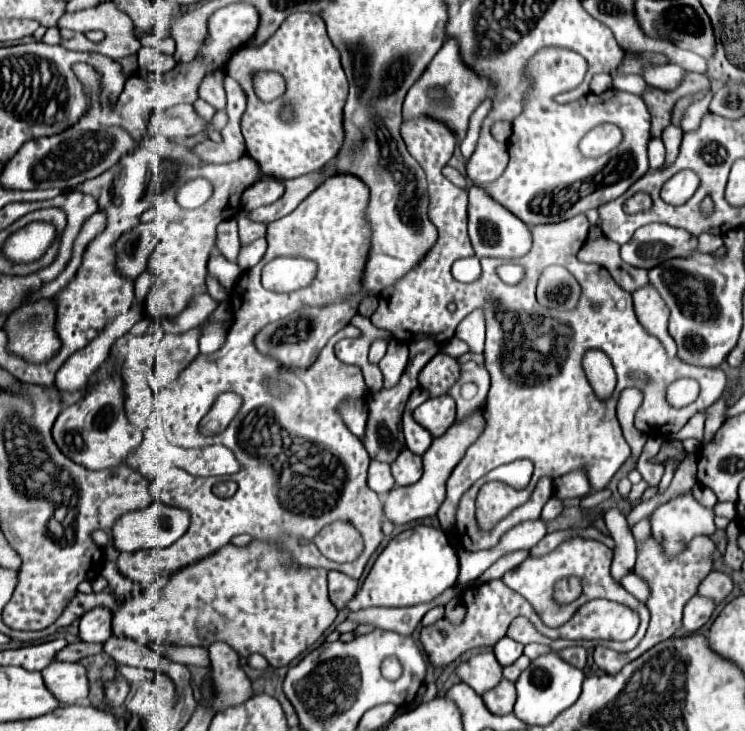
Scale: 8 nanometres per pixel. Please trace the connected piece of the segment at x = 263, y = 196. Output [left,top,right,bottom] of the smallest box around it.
[242,180,284,210]

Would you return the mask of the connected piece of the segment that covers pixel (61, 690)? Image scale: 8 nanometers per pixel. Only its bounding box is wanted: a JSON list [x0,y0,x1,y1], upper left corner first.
[42,662,88,704]

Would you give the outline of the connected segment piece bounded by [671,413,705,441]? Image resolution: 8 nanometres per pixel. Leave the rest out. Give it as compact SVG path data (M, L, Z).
M702 413L695 414L683 428L676 434L671 436L677 441L683 441L688 438L695 438L699 441L702 440L704 433L702 433L705 424L705 416Z

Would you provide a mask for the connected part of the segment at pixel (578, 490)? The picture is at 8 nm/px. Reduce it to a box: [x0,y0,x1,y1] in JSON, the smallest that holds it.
[554,470,590,500]

